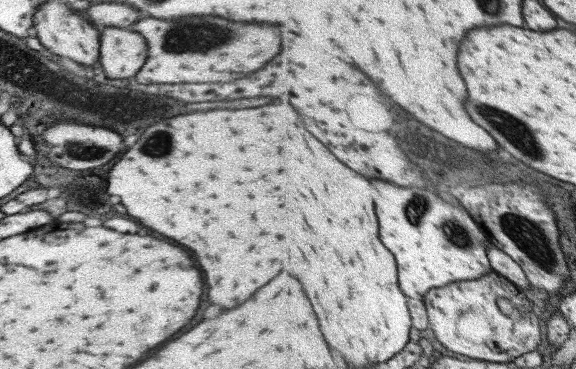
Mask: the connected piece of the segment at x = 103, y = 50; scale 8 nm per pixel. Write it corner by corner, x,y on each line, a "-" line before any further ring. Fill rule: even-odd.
105,27
100,32
99,62
108,79
132,79
143,68
147,58
144,36
131,27

